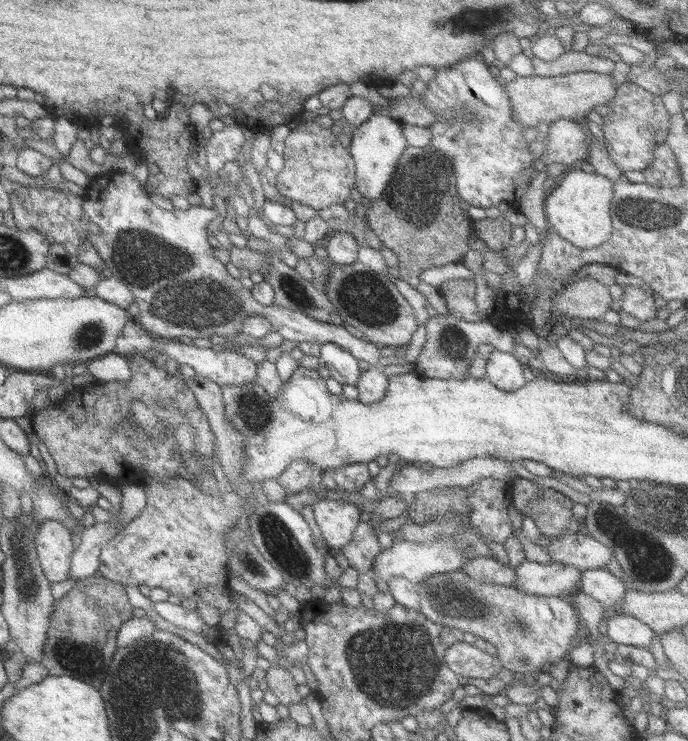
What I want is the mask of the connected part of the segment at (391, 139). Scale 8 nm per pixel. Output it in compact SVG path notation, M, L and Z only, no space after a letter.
M376 114L355 128L350 147L351 158L355 165L355 188L362 194L364 201L378 200L388 183L396 166L407 148L407 140L403 134L403 128L398 121L394 121L385 115Z

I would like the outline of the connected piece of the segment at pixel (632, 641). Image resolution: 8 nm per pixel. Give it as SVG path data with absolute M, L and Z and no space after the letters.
M617 614L606 623L608 635L605 640L610 642L650 649L653 637L657 636L633 616Z

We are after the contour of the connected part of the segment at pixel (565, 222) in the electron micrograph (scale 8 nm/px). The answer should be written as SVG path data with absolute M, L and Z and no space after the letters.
M579 168L569 169L548 191L544 201L548 228L562 239L587 251L606 243L612 233L610 205L613 190L613 182L606 176L588 173Z

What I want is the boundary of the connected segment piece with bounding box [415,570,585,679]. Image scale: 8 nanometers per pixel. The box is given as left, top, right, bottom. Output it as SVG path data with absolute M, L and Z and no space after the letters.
M462 570L434 575L424 579L415 589L419 596L418 613L435 624L469 633L496 648L495 657L498 664L494 670L506 668L512 672L521 672L531 679L538 674L541 666L546 663L558 663L569 658L569 651L575 642L585 633L580 630L580 620L570 599L554 596L530 596L518 592L513 587L496 585L493 583L478 583L466 577Z

